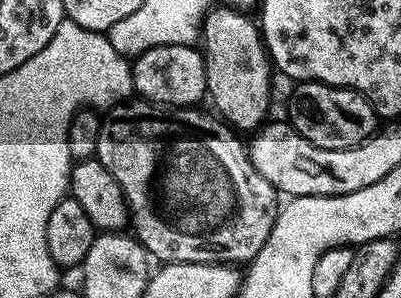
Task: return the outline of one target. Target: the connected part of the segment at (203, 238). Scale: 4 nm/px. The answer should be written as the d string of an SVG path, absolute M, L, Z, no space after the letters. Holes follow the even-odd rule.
M134 99L126 100L124 103L117 103L112 106L108 110L107 116L101 122L101 130L99 131L99 139L97 140L97 151L95 154L96 160L99 160L103 163L103 167L107 167L107 171L111 171L111 175L114 179L119 183L119 187L123 191L123 195L125 196L125 201L129 204L129 215L131 218L131 229L135 234L138 241L144 245L147 252L149 252L150 258L156 259L158 257L158 262L164 263L167 261L190 261L191 263L215 263L219 262L221 265L227 265L230 263L248 263L252 261L253 256L257 254L259 250L263 247L263 243L267 243L267 239L271 235L271 227L275 223L275 219L277 218L277 210L279 208L279 200L277 201L277 197L279 198L278 190L273 188L271 183L267 183L267 179L263 179L263 175L259 175L259 171L255 171L255 167L249 161L249 150L247 148L246 142L244 140L240 141L238 134L234 132L232 128L220 116L214 115L212 112L209 113L200 113L200 108L197 107L166 107L164 105L158 105L156 103L150 103L144 99L136 99L137 101L133 101ZM204 205L229 205L229 213L221 213L218 217L204 217L203 214L197 213L200 211Z

